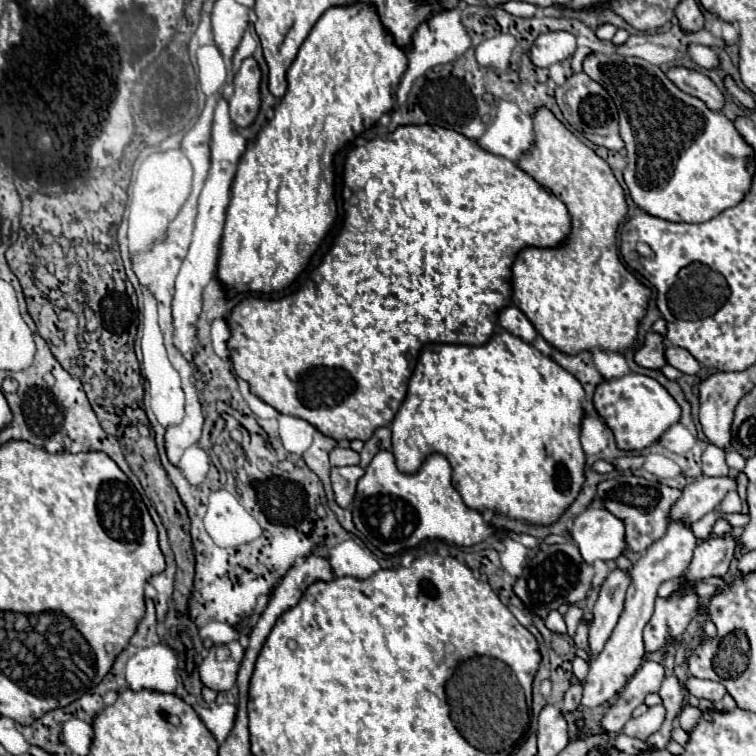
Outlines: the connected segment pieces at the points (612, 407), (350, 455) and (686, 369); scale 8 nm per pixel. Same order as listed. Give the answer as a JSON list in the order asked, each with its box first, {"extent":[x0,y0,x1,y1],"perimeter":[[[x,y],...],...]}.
[{"extent":[593,374,681,450],"perimeter":[[[627,374],[613,380],[603,380],[593,396],[597,414],[611,428],[619,450],[643,450],[659,440],[659,436],[679,420],[681,408],[669,392],[649,376]]]},{"extent":[331,448,359,466],"perimeter":[[[333,448],[331,450],[331,466],[351,466],[351,464],[359,464],[359,454],[353,452],[351,448]]]},{"extent":[665,346,699,374],"perimeter":[[[667,346],[665,348],[665,360],[667,360],[667,364],[681,370],[683,374],[697,374],[699,372],[699,362],[683,348]]]}]

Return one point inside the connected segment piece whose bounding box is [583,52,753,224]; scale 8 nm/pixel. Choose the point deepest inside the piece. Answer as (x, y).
(697, 165)

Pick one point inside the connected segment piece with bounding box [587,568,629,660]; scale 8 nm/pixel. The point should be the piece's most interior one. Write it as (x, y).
(609, 604)

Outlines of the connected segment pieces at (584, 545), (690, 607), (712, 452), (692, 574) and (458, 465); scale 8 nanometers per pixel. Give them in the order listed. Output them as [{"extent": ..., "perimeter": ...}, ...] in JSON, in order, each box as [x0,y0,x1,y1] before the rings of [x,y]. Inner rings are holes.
[{"extent":[569,508,625,564],"perimeter":[[[587,508],[579,514],[569,534],[587,564],[595,560],[615,560],[625,550],[623,522],[601,508]]]},{"extent":[643,594,697,652],"perimeter":[[[675,594],[669,600],[657,598],[655,612],[643,630],[645,650],[655,652],[667,646],[671,638],[679,638],[689,620],[697,614],[695,594]]]},{"extent":[703,444,729,478],"perimeter":[[[709,444],[707,450],[703,452],[703,474],[719,478],[719,476],[727,476],[727,472],[729,472],[729,466],[725,464],[723,450]]]},{"extent":[687,534,737,582],"perimeter":[[[731,534],[711,536],[707,540],[701,540],[691,560],[687,578],[693,582],[709,576],[725,576],[731,560],[735,558],[735,548],[737,548],[737,542]]]},{"extent":[391,330,585,526],"perimeter":[[[507,330],[495,332],[483,346],[439,344],[433,350],[425,348],[409,380],[407,396],[391,422],[397,468],[417,472],[429,454],[439,452],[449,460],[453,482],[469,508],[479,512],[489,508],[509,518],[547,526],[577,498],[583,484],[585,452],[579,444],[583,418],[579,398],[585,398],[585,392],[573,374]]]}]

